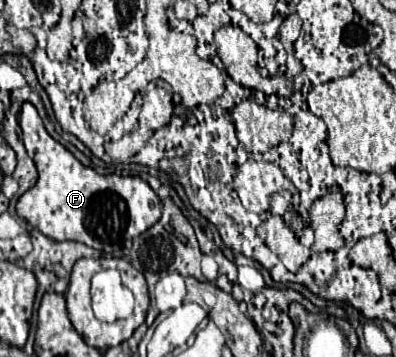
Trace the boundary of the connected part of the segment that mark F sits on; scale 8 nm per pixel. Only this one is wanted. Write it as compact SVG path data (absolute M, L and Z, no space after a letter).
M25 102L19 114L23 144L39 170L39 180L17 202L17 214L55 242L83 242L103 254L123 256L133 238L161 218L161 200L139 176L101 176L83 166L67 148L49 136L33 104Z

